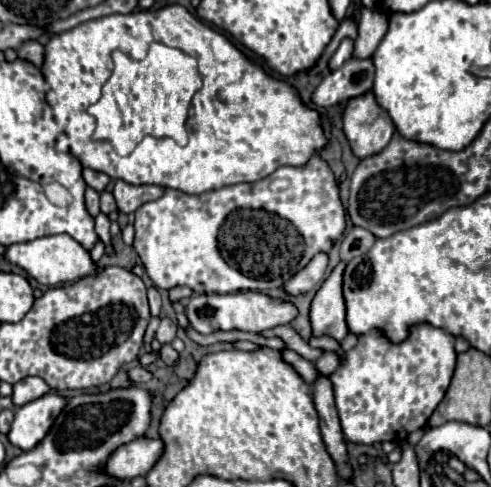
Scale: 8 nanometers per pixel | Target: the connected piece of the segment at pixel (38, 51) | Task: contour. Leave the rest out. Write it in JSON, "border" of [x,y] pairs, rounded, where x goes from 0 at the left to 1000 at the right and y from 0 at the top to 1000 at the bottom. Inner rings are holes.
{"border":[[[77,82],[49,86],[33,107],[37,107],[41,119],[61,123],[61,127],[65,127],[69,136],[77,136],[77,140],[90,131],[90,94],[86,94]]]}

